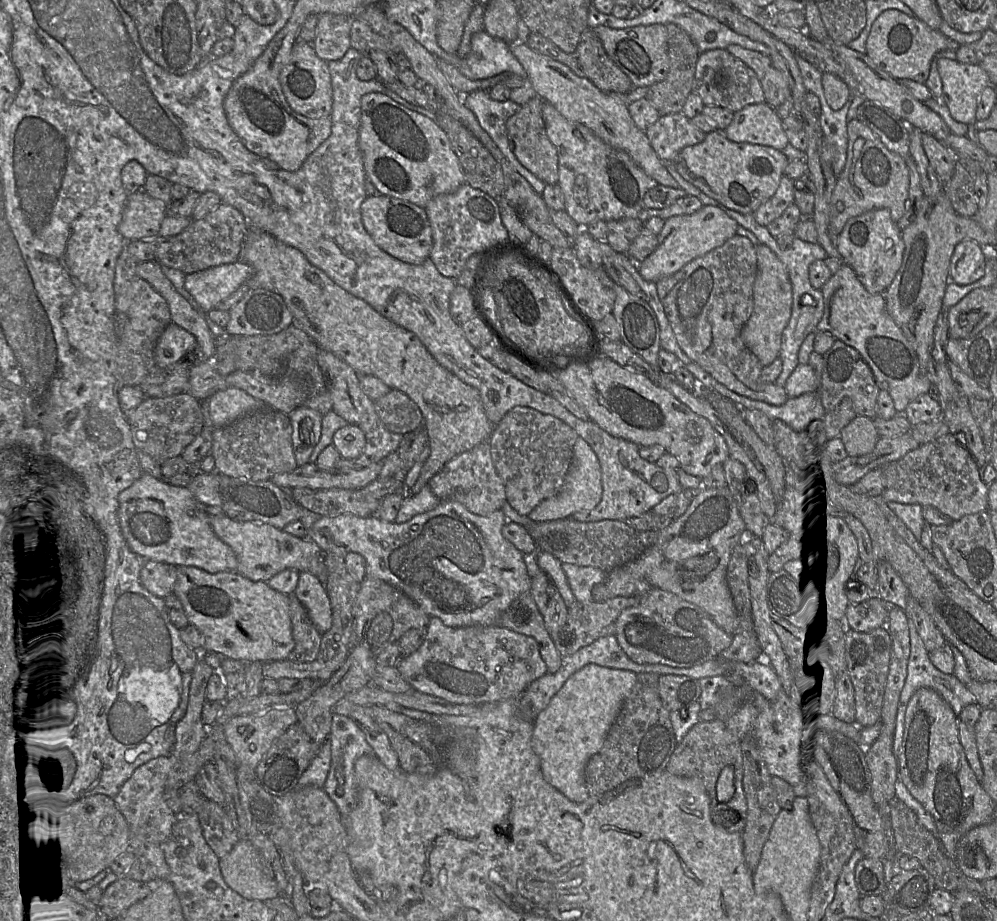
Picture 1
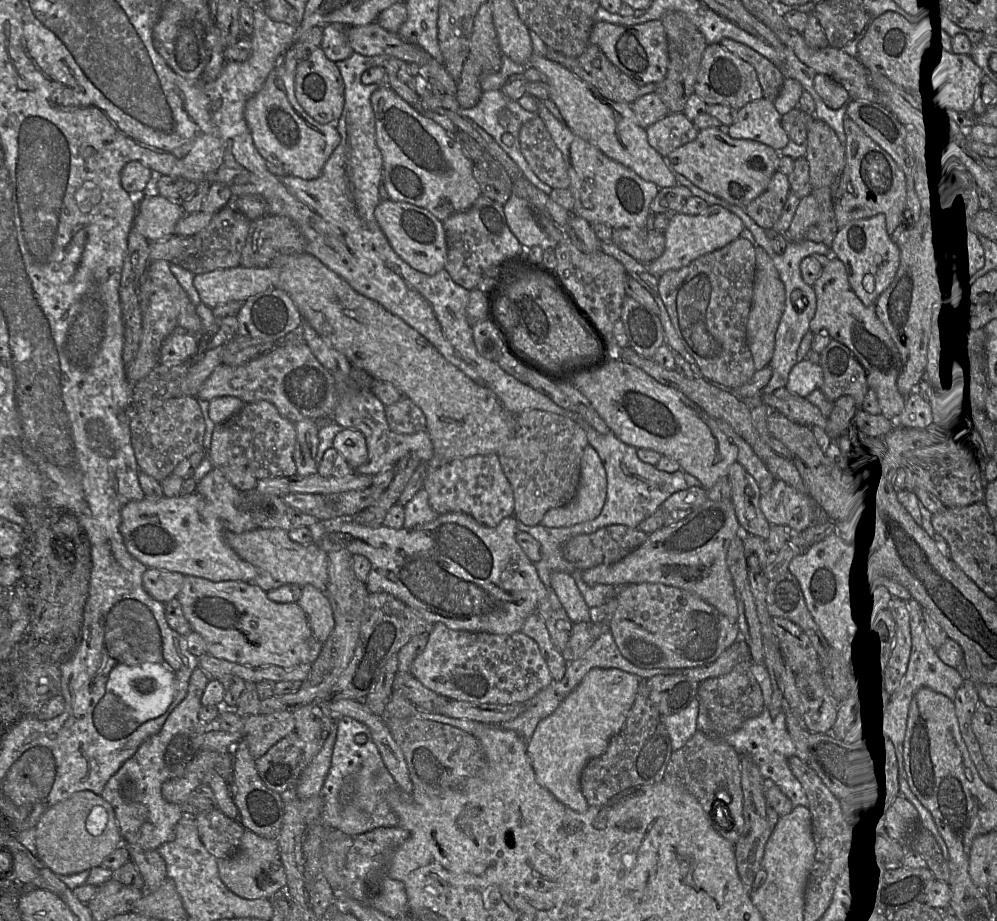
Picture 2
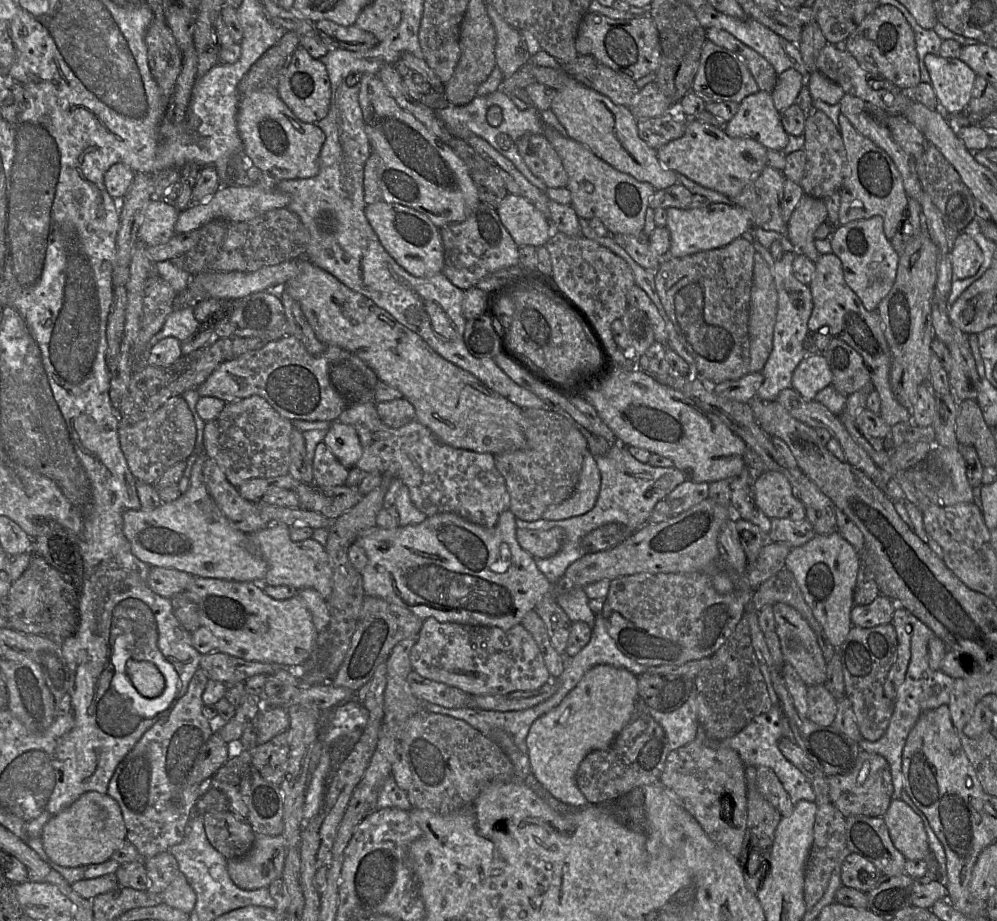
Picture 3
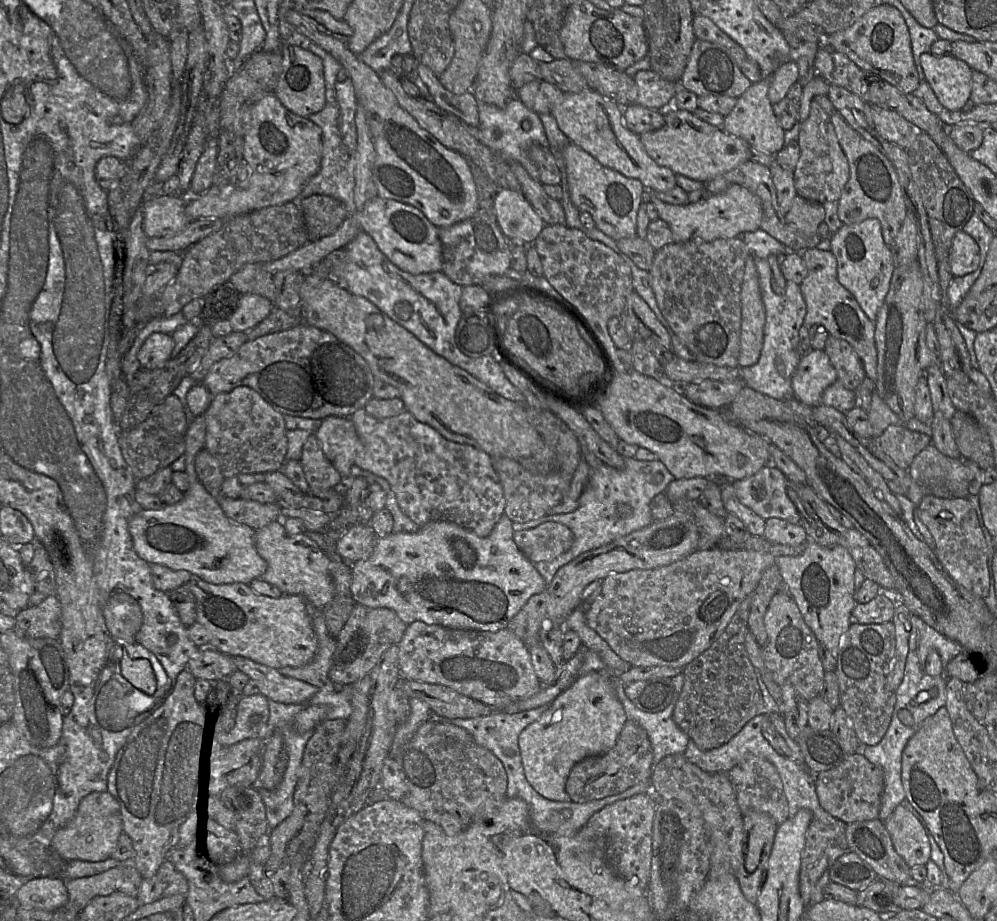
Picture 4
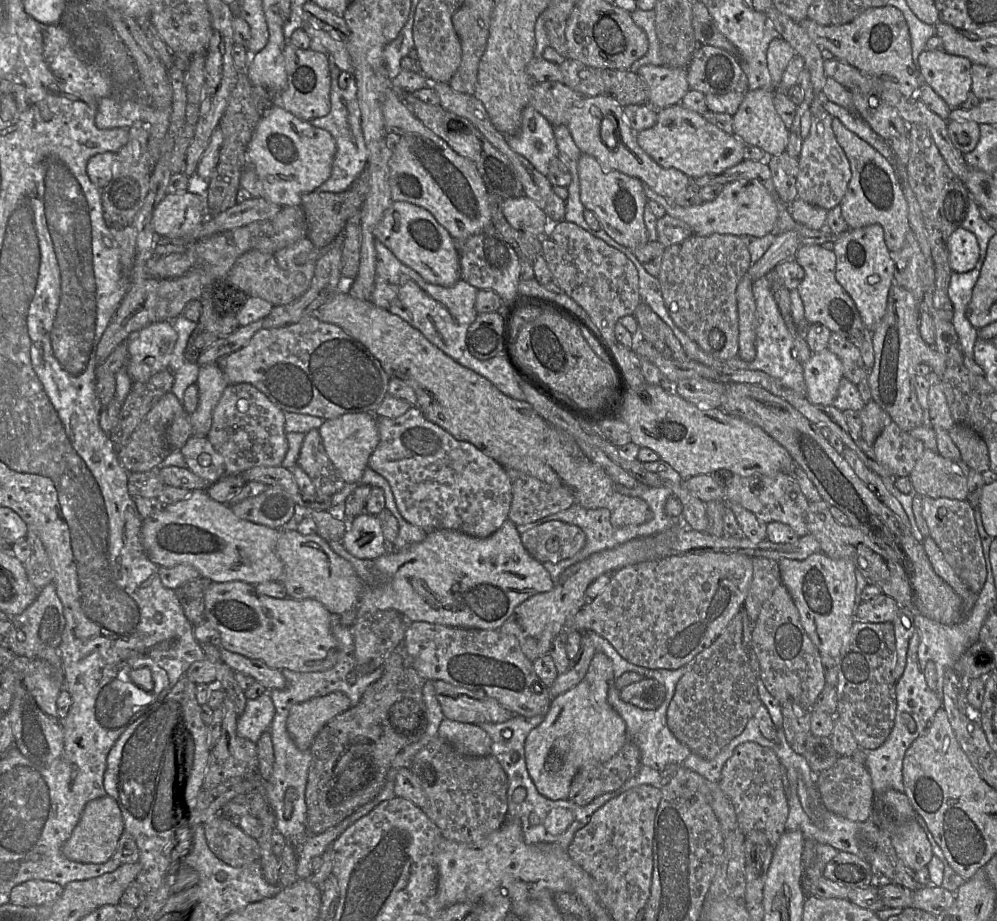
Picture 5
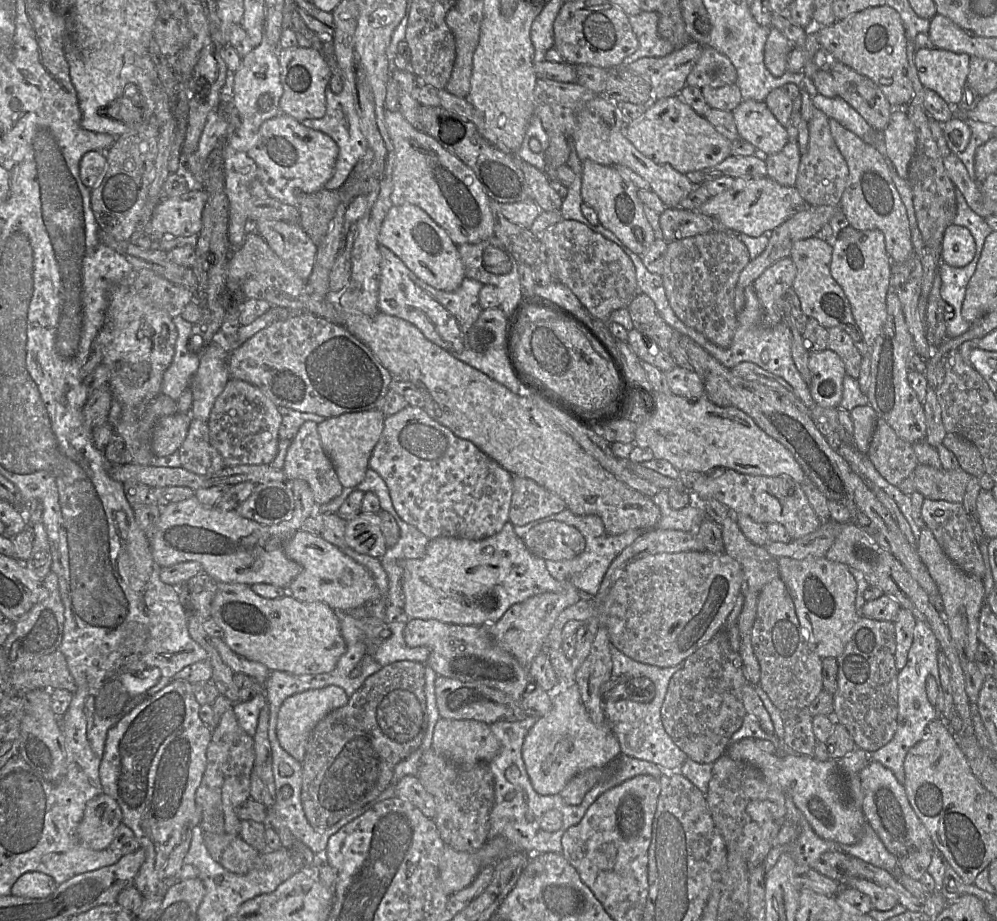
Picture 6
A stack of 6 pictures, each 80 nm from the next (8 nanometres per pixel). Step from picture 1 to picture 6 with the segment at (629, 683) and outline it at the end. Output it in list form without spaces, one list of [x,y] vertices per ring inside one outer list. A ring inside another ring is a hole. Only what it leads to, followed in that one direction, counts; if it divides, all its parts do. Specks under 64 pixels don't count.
[[[569,683],[568,685],[559,686],[556,689],[556,692],[553,693],[552,709],[547,715],[538,719],[536,724],[529,731],[523,744],[522,755],[533,788],[541,795],[554,795],[560,794],[574,776],[578,775],[579,773],[587,769],[595,767],[612,767],[615,760],[621,755],[621,748],[616,736],[614,735],[614,733],[612,732],[607,723],[607,719],[606,724],[602,725],[595,724],[582,702],[578,686],[576,685],[576,683]]]

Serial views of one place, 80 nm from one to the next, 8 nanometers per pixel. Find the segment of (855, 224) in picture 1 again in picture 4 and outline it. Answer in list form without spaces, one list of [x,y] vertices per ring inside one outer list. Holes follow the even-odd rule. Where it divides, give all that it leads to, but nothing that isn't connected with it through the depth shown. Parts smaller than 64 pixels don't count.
[[[871,218],[857,224],[844,224],[830,238],[831,252],[838,264],[838,281],[851,292],[866,316],[875,322],[896,268],[892,250],[884,242],[880,220]]]

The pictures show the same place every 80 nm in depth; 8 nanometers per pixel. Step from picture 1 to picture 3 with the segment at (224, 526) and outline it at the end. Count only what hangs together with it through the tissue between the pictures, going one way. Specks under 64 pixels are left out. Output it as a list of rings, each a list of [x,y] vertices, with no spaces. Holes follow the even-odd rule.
[[[272,523],[251,534],[251,545],[267,563],[268,571],[262,585],[290,585],[298,591],[312,588],[327,599],[332,592],[332,569],[325,547],[312,537],[294,542],[290,538],[290,527],[284,523]]]

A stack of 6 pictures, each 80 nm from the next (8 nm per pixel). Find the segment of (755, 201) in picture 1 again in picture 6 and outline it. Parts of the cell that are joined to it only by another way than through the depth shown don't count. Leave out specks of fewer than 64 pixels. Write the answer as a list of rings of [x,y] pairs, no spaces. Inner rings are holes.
[[[679,95],[662,98],[662,99],[658,99],[658,100],[652,100],[650,102],[650,104],[647,105],[646,110],[641,117],[639,117],[638,119],[636,119],[628,124],[625,124],[625,136],[637,148],[637,150],[640,151],[644,156],[648,157],[649,159],[651,159],[652,161],[654,161],[655,163],[658,163],[658,164],[670,164],[674,169],[676,169],[677,171],[679,171],[683,174],[715,166],[731,155],[730,140],[727,139],[722,134],[720,134],[707,121],[707,119],[704,116],[698,115],[688,104],[686,104],[680,98]]]

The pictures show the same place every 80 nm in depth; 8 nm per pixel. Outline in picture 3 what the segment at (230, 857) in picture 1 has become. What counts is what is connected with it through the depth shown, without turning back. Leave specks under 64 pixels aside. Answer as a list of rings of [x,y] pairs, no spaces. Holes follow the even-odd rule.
[[[255,834],[252,849],[246,856],[227,861],[229,877],[242,890],[268,888],[272,881],[282,878],[286,853],[282,835]]]

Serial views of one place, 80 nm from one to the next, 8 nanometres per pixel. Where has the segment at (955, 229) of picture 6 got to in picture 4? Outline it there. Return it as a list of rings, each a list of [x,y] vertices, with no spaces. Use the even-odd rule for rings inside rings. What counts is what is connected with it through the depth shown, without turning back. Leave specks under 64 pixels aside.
[[[966,232],[955,234],[950,248],[950,269],[954,276],[962,277],[974,272],[980,264],[980,248]]]

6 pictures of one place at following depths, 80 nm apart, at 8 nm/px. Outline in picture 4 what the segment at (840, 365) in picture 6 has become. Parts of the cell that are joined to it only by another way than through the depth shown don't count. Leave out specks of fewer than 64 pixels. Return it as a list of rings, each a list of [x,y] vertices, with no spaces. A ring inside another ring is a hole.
[[[824,350],[801,357],[791,382],[795,398],[811,407],[819,406],[824,390],[837,381],[837,372]]]

